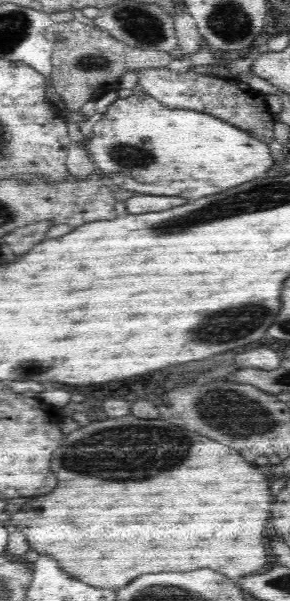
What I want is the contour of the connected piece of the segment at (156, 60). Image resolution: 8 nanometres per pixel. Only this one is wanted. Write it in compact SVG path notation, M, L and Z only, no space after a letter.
M76 20L55 22L52 25L55 45L52 57L52 72L49 77L56 94L67 110L77 112L89 101L96 101L108 91L118 90L119 79L137 69L165 68L171 63L169 52L134 48L98 28L94 23L83 24Z

